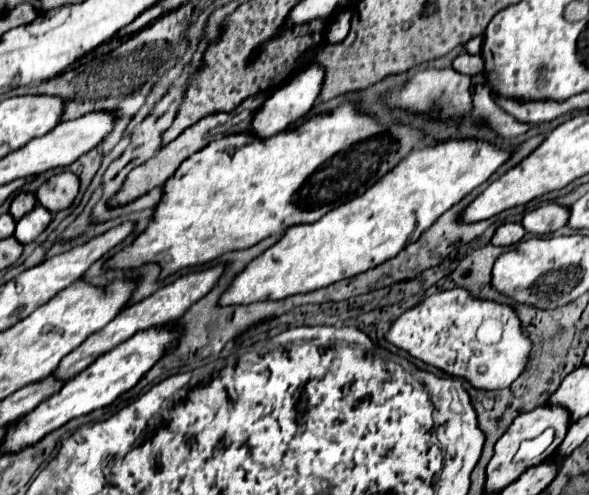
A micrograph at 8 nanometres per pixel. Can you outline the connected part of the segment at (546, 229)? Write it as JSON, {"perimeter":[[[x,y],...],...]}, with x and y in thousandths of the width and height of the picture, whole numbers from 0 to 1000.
{"perimeter":[[[930,410],[920,414],[900,430],[890,434],[890,463],[903,475],[927,475],[927,471],[941,471],[951,459],[958,459],[968,442],[968,422],[947,410]]]}

